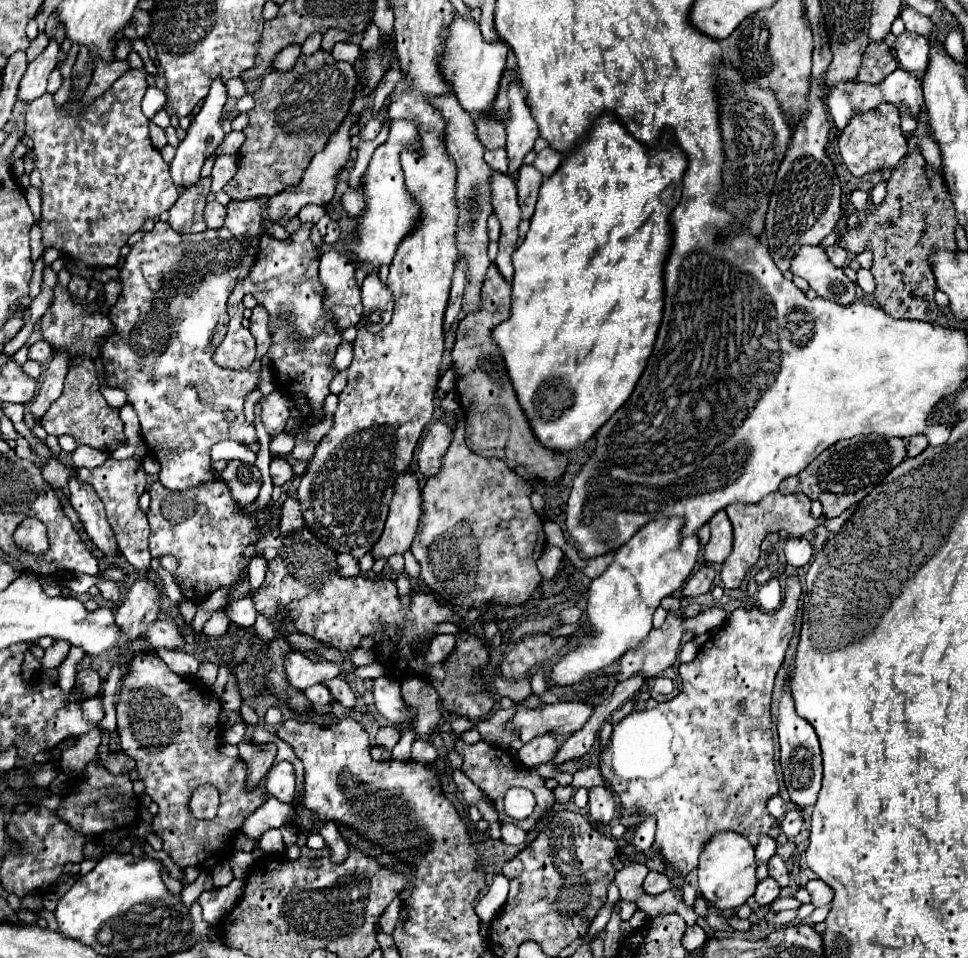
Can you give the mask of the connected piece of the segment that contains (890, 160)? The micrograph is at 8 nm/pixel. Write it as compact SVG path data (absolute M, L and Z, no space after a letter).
M880 103L874 111L868 111L866 115L858 115L858 111L854 111L854 119L850 119L846 129L840 133L838 147L844 165L854 177L898 165L908 155L908 139L900 129L898 109L892 103Z

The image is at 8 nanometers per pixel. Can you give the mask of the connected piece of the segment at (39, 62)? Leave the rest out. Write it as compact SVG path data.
M50 41L46 51L40 57L36 57L32 63L28 63L28 69L26 69L26 73L20 81L20 87L18 87L18 101L32 103L34 99L38 99L46 93L48 77L58 63L58 59L56 59L58 51L60 51L58 43Z

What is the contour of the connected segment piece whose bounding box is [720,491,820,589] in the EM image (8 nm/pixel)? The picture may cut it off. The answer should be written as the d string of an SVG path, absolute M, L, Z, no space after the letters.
M780 491L764 497L760 503L744 505L744 503L732 503L726 507L728 519L734 525L734 549L730 557L722 563L722 583L726 589L736 589L744 581L748 569L758 561L760 557L760 543L768 533L776 533L780 529L786 529L790 537L802 537L804 533L812 531L820 521L810 517L810 499L806 495L782 495Z

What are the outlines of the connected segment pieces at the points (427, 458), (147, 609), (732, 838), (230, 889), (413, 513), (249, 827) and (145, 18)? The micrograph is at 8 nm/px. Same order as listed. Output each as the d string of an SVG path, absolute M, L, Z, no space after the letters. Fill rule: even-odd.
M444 419L430 425L418 453L418 469L424 477L432 477L440 471L440 461L452 443L452 433L452 427L448 427Z
M142 575L132 583L128 595L116 611L116 623L122 627L122 639L118 641L118 647L130 647L138 635L142 635L142 631L146 631L146 627L158 619L158 613L160 593L154 583Z
M718 831L714 837L710 837L710 843L702 849L700 861L698 861L698 891L700 895L712 903L714 907L722 911L736 909L748 901L748 897L756 891L756 859L754 859L754 847L748 843L744 835L738 835L734 831Z
M230 883L228 887L202 893L198 901L204 909L204 921L214 925L226 913L230 913L230 907L234 907L234 903L238 903L238 899L242 895L242 887L244 887L244 883Z
M402 471L394 485L394 497L390 501L390 513L382 537L372 549L374 559L404 553L416 535L422 517L422 493L418 477L412 471Z
M275 797L267 798L266 802L258 807L258 811L254 811L246 819L246 823L242 823L240 833L258 843L268 829L278 829L284 823L290 823L295 813L292 803L280 803Z
M136 9L134 21L124 29L124 37L134 41L134 39L144 39L150 33L150 15L142 9Z

